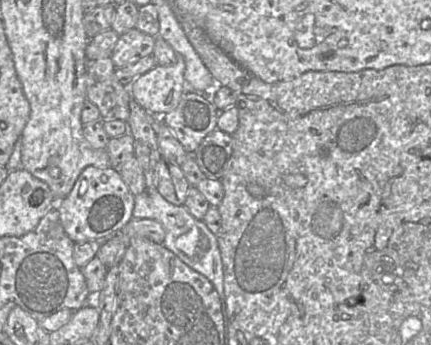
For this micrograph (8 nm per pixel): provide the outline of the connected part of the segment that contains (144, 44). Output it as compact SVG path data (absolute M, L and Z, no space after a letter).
M136 28L119 35L119 39L111 54L116 68L138 62L143 57L152 55L155 37Z

